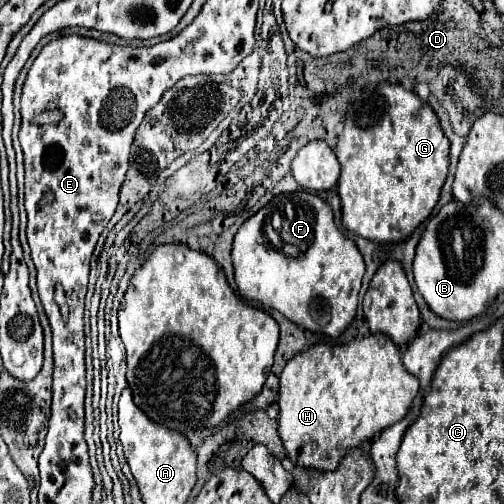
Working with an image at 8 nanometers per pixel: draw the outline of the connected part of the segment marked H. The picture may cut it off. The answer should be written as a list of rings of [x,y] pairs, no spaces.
[[[370,334],[342,346],[330,346],[324,342],[314,344],[288,360],[280,376],[276,402],[280,410],[278,436],[284,444],[288,460],[308,470],[334,470],[350,450],[370,442],[376,434],[380,434],[380,430],[386,430],[394,422],[402,420],[418,394],[416,378],[404,370],[400,350],[386,334]]]

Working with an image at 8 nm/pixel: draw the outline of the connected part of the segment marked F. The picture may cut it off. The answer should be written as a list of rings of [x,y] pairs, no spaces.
[[[290,192],[272,198],[252,218],[248,218],[234,236],[232,260],[236,284],[246,300],[262,302],[310,332],[324,332],[338,338],[354,320],[358,306],[358,290],[364,276],[364,260],[356,244],[342,236],[334,224],[332,208],[310,192]]]

